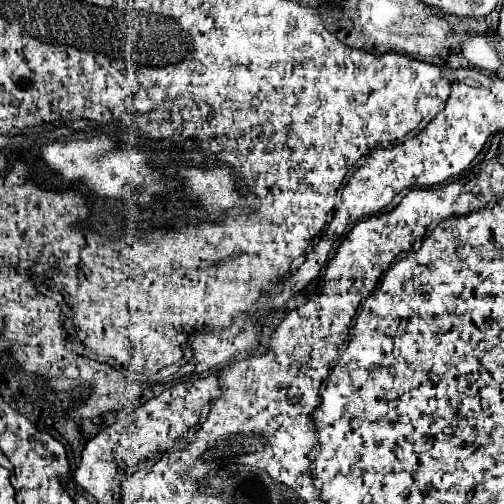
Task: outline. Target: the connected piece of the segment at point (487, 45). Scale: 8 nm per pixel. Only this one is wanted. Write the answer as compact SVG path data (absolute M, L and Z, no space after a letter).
M473 34L461 44L463 56L477 68L495 74L501 68L501 56L487 34Z

